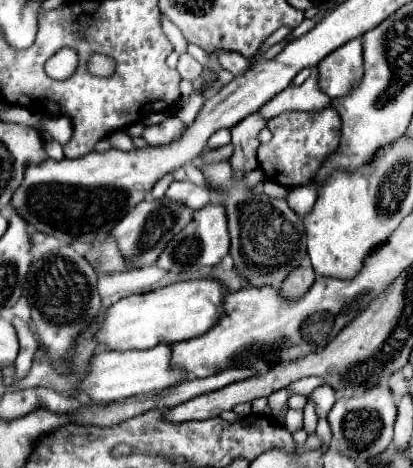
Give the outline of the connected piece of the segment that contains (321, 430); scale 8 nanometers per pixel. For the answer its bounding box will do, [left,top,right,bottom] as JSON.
[316,417,332,449]

